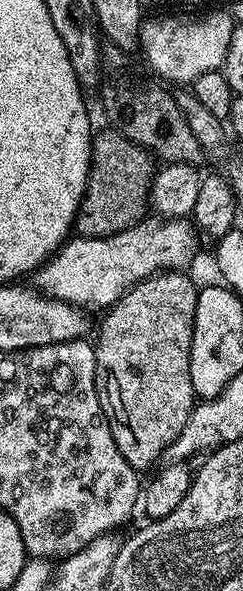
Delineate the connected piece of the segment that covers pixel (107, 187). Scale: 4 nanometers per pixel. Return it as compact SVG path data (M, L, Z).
M106 128L100 133L98 130L91 138L91 170L87 172L87 189L73 226L80 237L112 237L138 225L149 213L156 158L118 129Z

